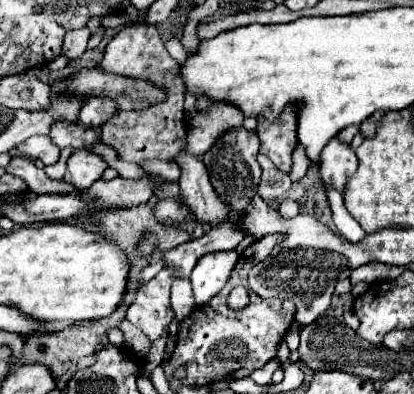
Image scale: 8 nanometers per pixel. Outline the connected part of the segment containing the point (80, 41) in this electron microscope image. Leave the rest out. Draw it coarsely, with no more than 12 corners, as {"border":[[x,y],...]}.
{"border":[[87,27],[67,33],[63,55],[81,57],[91,31]]}

